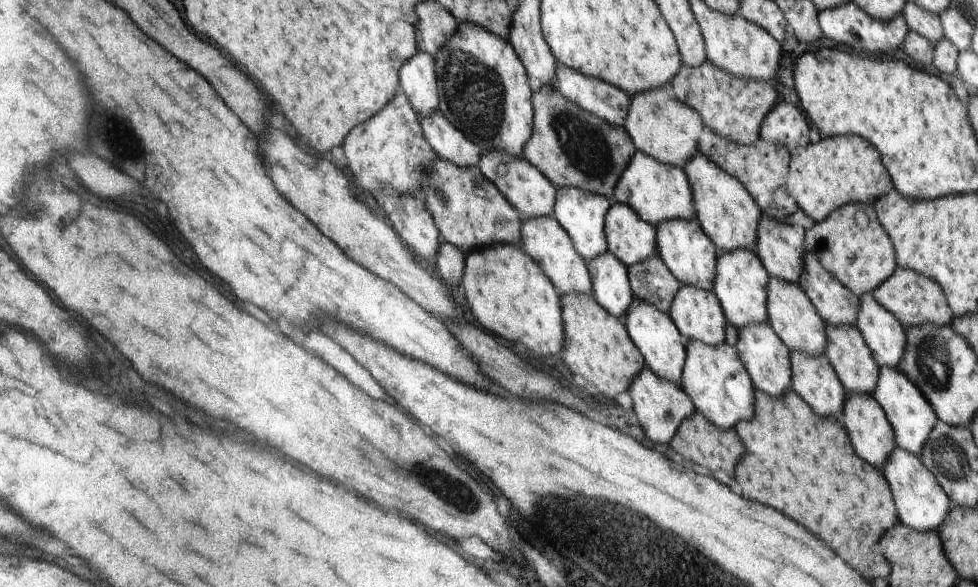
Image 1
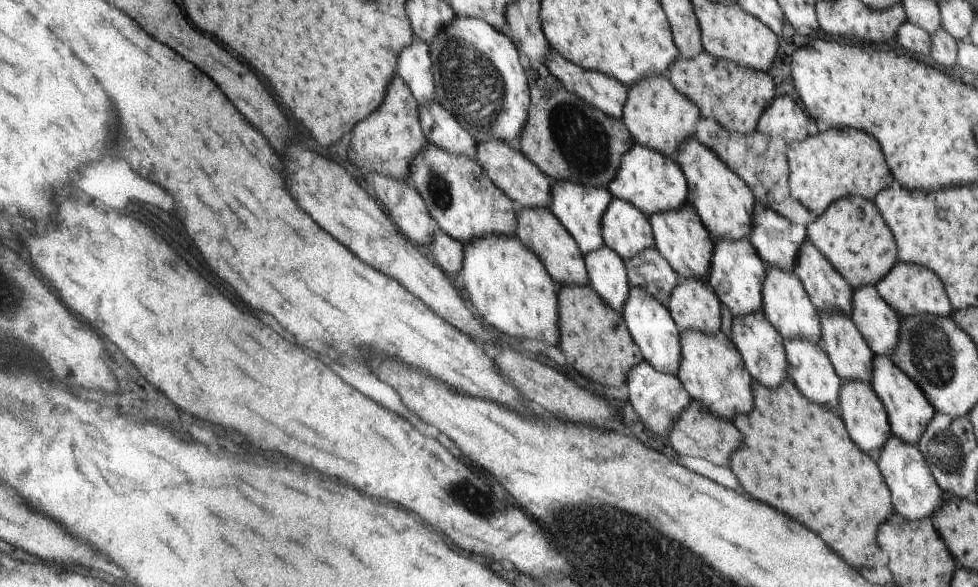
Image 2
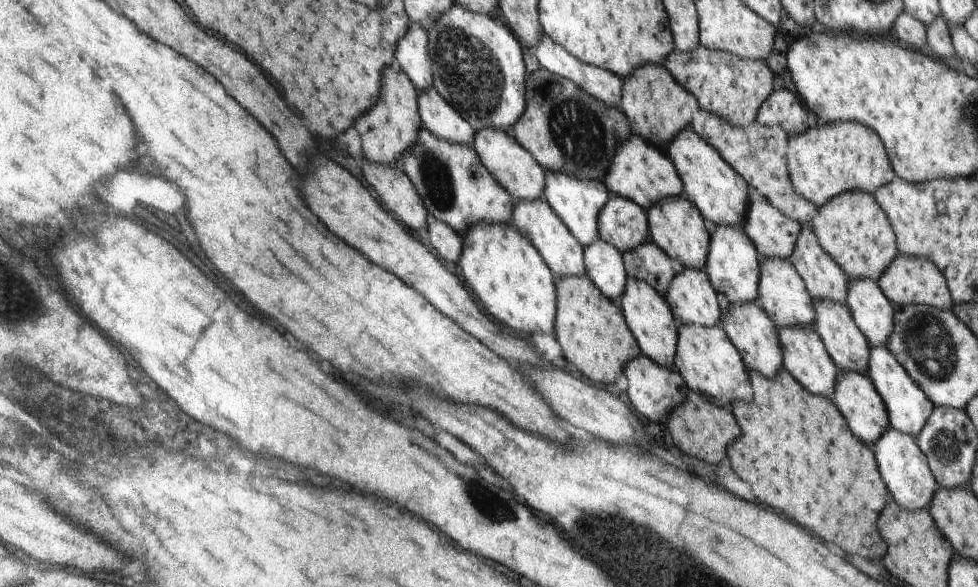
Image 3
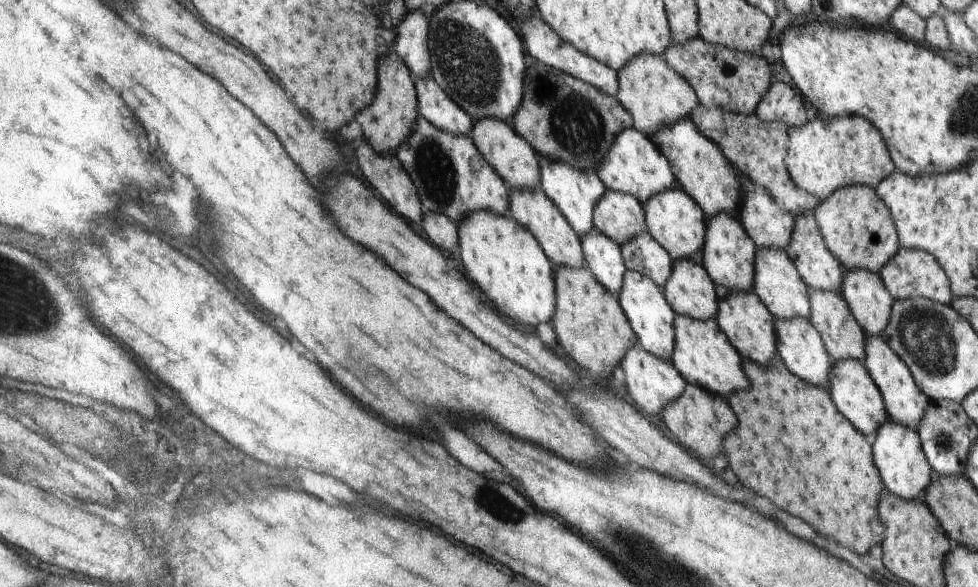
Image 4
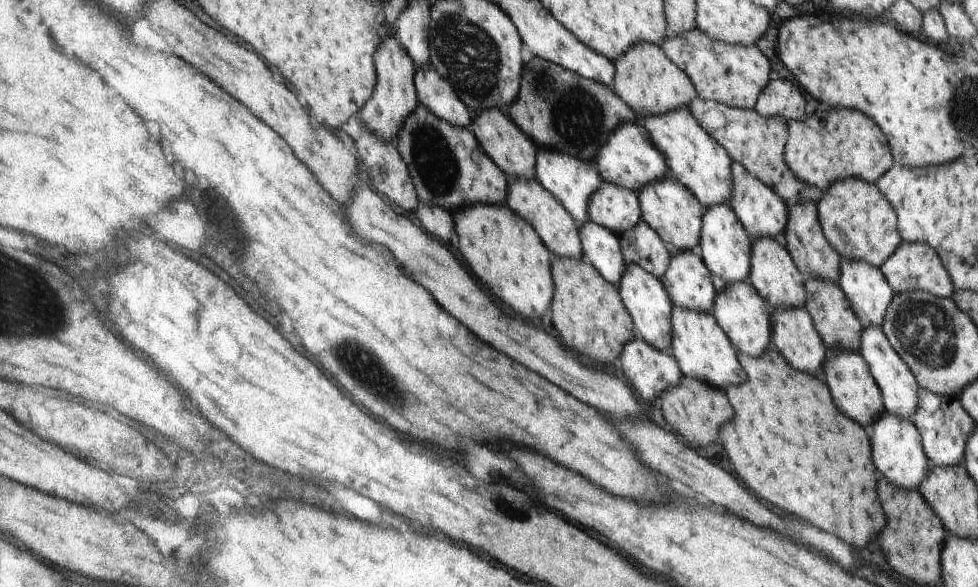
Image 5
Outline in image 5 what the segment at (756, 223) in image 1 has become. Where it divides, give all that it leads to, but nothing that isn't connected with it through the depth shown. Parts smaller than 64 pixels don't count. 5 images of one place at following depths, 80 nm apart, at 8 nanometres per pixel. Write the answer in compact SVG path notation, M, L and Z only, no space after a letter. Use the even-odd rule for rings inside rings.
M689 107L657 115L638 114L636 122L653 137L668 166L668 175L689 187L698 202L707 209L712 205L729 204L733 194L732 164L728 151L694 118Z

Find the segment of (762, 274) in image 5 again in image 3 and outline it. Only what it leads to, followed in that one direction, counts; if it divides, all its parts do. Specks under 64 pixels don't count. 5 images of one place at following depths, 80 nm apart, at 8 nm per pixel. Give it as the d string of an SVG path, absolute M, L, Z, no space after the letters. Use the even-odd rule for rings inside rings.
M766 257L761 259L758 302L778 328L796 325L797 327L814 326L816 310L814 298L805 286L805 281L798 274L796 267L789 259Z

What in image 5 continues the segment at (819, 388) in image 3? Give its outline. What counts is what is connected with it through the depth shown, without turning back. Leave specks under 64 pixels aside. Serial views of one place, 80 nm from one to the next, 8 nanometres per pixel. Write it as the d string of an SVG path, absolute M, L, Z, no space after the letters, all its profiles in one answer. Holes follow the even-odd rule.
M804 307L801 309L773 309L772 312L772 345L784 355L790 366L803 373L821 377L828 348L821 333L817 330L813 317Z

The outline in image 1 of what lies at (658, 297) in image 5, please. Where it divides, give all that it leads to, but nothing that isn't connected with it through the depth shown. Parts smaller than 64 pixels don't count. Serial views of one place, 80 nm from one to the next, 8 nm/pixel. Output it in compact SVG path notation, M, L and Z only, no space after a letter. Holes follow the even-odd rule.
M638 299L632 302L632 306L624 317L624 323L628 328L630 338L641 349L641 353L645 357L645 366L653 370L654 374L660 378L680 386L685 357L688 354L686 344L690 340L681 334L669 313L658 310L653 304Z

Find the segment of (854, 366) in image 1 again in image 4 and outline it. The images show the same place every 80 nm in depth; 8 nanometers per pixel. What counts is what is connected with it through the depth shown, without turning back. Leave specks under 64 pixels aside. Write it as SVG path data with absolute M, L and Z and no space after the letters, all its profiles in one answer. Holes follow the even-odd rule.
M814 289L811 291L812 312L809 321L813 323L824 339L825 346L828 348L833 362L840 359L858 359L864 360L865 342L868 340L866 332L863 330L857 319L854 318L849 303L845 301L844 296L838 291L825 291Z

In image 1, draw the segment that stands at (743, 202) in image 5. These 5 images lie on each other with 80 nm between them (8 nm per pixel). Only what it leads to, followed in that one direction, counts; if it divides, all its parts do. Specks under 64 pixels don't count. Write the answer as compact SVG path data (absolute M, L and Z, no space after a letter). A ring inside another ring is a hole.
M763 213L754 248L753 251L761 257L765 269L772 278L778 277L797 283L804 274L805 230L801 226L790 226Z

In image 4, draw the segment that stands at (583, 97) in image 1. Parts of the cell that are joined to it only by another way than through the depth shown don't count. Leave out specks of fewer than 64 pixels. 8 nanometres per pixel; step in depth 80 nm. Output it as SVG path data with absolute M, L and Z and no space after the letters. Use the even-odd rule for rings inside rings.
M537 7L533 8L531 17L522 17L519 22L522 34L526 41L528 52L538 63L544 63L546 66L554 67L556 70L564 71L574 78L582 79L582 82L590 83L598 90L604 91L606 94L617 96L618 79L620 73L615 71L613 67L606 66L598 59L591 57L589 54L579 51L572 43L566 42L542 17Z

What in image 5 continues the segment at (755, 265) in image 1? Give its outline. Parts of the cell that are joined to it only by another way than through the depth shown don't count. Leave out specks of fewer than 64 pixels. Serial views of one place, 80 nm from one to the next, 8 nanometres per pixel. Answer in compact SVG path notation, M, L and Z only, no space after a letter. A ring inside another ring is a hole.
M728 204L712 205L707 210L706 230L701 230L697 252L720 283L746 280L751 272L752 236Z

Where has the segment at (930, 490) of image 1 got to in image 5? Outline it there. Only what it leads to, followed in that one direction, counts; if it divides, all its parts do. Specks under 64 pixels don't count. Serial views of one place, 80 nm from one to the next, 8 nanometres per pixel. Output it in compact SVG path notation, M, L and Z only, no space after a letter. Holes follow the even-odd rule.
M884 410L879 420L872 424L872 441L874 462L878 462L878 470L892 482L895 487L904 490L919 489L918 486L928 477L928 459L922 452L924 440L920 440L917 426L912 419L894 416Z

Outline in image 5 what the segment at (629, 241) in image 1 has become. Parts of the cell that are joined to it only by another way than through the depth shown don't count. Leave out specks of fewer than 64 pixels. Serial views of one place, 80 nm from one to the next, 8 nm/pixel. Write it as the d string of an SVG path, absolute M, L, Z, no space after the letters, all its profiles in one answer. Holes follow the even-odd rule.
M603 180L590 198L588 220L614 233L628 232L642 218L640 197L633 190Z

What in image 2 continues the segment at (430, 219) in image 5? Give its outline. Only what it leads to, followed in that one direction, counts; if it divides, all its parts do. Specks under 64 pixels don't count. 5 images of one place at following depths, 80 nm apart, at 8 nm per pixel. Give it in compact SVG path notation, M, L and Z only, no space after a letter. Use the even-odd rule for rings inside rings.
M434 233L429 251L443 271L454 277L459 274L466 254L460 241L444 233Z

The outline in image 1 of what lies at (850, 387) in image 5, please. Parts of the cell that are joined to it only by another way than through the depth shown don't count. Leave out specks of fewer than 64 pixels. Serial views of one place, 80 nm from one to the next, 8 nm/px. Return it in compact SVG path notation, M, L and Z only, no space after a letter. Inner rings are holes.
M846 390L846 405L840 414L840 422L850 432L850 438L854 438L854 450L858 450L858 454L862 454L866 462L884 470L888 460L894 454L897 443L893 425L877 399L873 395L850 393Z

